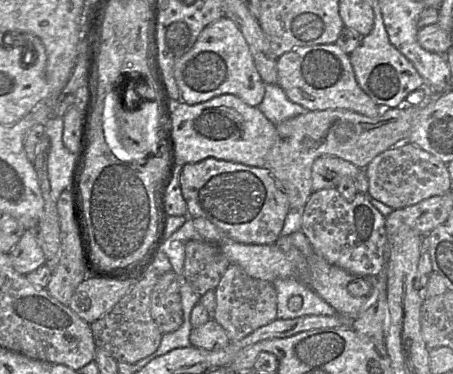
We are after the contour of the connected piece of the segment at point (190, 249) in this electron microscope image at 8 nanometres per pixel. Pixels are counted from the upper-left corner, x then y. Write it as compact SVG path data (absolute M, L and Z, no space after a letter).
M206 240L186 243L184 277L189 287L201 296L217 287L230 264L214 243Z

